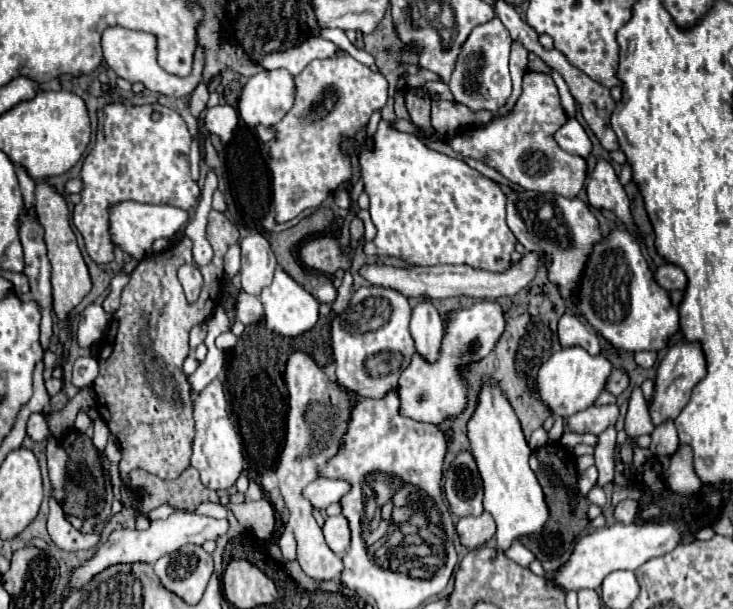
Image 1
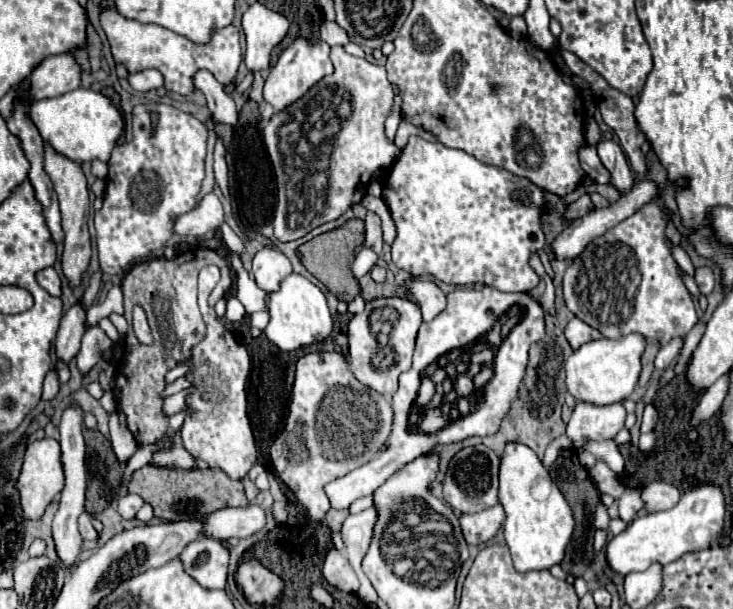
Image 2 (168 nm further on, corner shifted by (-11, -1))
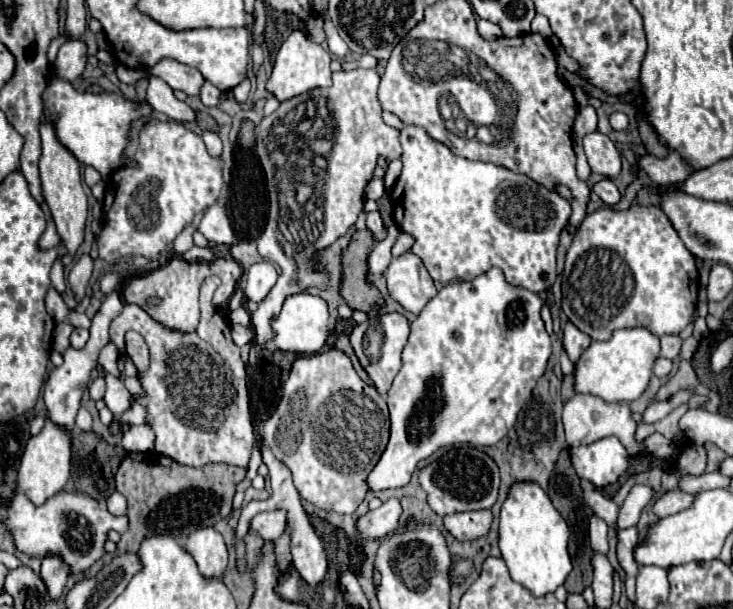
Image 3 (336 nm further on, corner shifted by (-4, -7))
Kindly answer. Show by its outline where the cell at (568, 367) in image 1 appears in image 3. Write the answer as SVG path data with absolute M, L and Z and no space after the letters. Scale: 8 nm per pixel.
M644 327L614 331L608 341L592 341L592 345L582 353L576 367L576 391L592 393L604 401L634 401L638 399L652 377L654 361L660 355L660 339Z

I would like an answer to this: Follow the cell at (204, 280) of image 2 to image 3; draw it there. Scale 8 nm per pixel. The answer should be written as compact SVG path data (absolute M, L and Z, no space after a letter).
M208 277L202 283L202 317L196 331L168 331L138 305L128 305L110 325L110 343L116 345L118 355L126 355L126 331L138 331L144 337L150 349L150 365L144 373L136 373L144 395L134 397L132 401L146 407L146 425L150 425L156 435L154 449L160 455L190 467L202 467L206 463L246 467L254 447L246 369L240 359L240 349L230 337L230 323L212 305L212 295L218 285L218 277Z

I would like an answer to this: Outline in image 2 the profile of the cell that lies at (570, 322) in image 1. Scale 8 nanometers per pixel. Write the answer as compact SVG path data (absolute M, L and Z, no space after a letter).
M573 317L573 319L567 323L567 327L565 327L565 337L567 337L567 341L569 341L569 345L571 345L573 349L579 349L583 343L601 339L603 335L601 335L597 329L589 327L585 321Z

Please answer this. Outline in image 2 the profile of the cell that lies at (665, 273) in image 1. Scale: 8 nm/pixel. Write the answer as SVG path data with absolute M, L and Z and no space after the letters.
M697 267L695 269L695 283L703 295L709 295L715 287L715 275L711 267Z

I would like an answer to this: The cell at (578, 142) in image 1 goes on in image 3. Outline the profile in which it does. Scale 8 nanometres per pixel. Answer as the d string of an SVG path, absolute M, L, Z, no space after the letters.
M604 179L604 181L600 181L600 183L596 183L594 185L594 193L604 201L604 203L608 203L608 205L616 205L618 201L620 201L620 191L618 191L618 187L610 181L610 179Z

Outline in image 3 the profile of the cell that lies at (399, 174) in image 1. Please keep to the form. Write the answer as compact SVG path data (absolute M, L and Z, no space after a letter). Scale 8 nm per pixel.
M406 125L400 133L402 143L402 175L398 177L392 203L394 219L404 233L416 237L416 245L410 249L416 253L434 281L450 283L456 277L462 281L472 281L478 275L484 275L490 267L500 267L506 275L506 281L520 285L534 293L548 291L556 281L556 247L562 229L568 223L572 213L570 201L560 197L556 189L548 189L532 181L522 173L514 173L506 167L470 161L454 155L444 143L434 141L426 129L416 125Z

